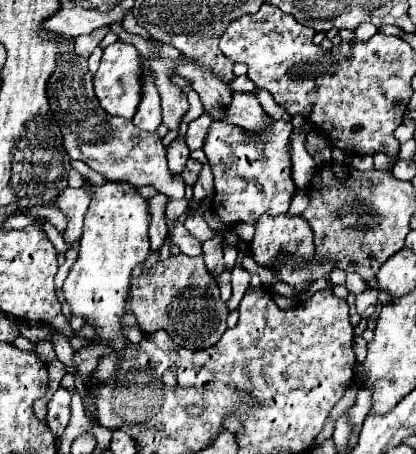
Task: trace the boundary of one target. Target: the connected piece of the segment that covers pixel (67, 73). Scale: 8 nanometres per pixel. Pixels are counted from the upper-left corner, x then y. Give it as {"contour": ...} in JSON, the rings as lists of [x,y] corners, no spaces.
{"contour":[[[76,52],[60,54],[56,70],[48,78],[48,102],[58,120],[64,136],[64,148],[72,160],[82,160],[92,170],[104,174],[108,180],[126,180],[134,186],[152,184],[170,198],[184,198],[184,180],[172,176],[166,164],[166,148],[156,132],[144,132],[134,126],[132,120],[112,118],[102,112],[94,96],[92,74],[88,70],[88,58]]]}

